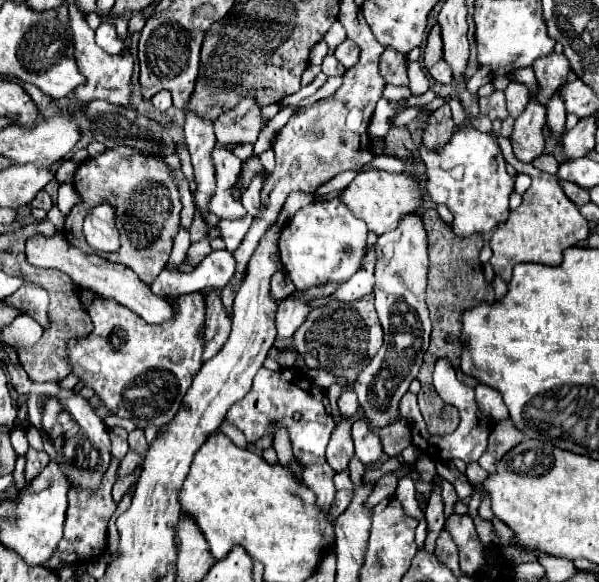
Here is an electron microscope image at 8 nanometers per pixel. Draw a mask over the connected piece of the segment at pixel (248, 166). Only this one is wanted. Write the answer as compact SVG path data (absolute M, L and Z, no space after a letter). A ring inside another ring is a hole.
M251 158L251 160L247 160L247 162L243 164L243 174L241 174L243 188L241 188L241 190L245 190L245 188L247 188L247 184L251 182L251 178L253 178L257 172L261 172L261 170L263 170L263 166L261 166L259 158Z

